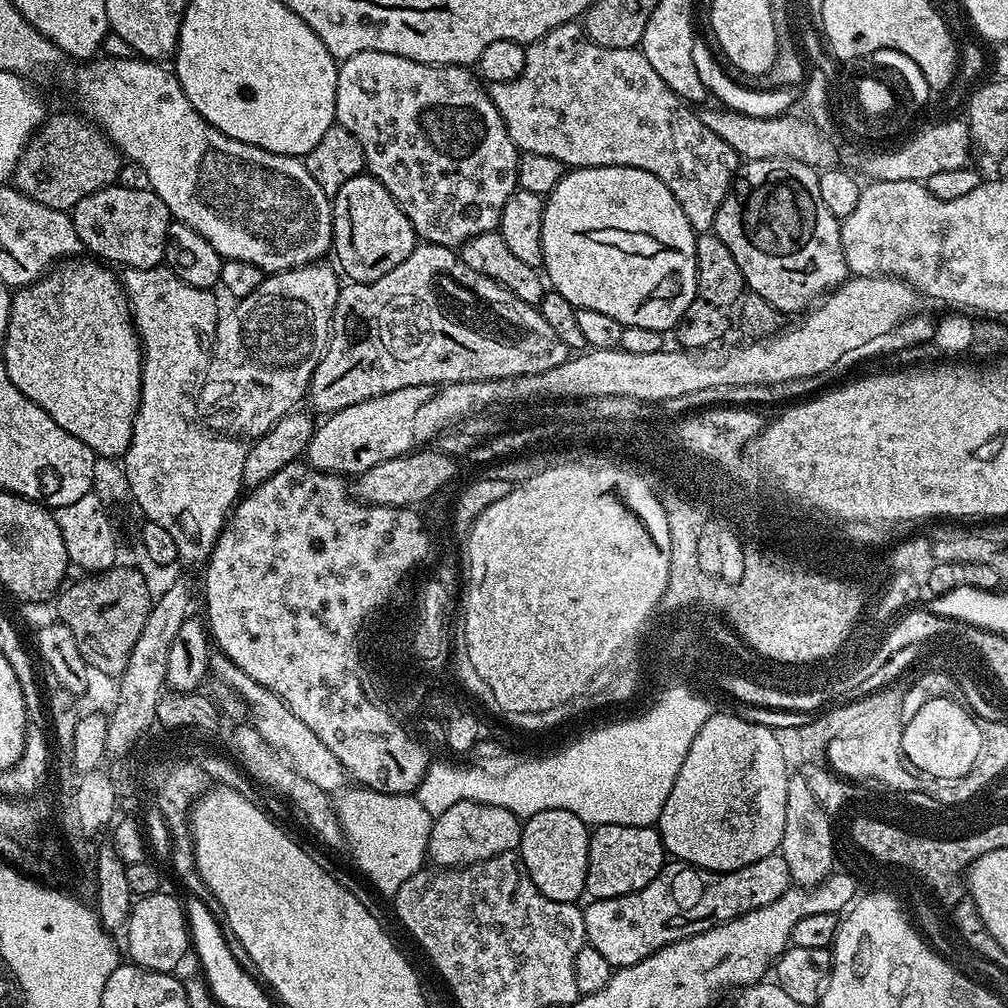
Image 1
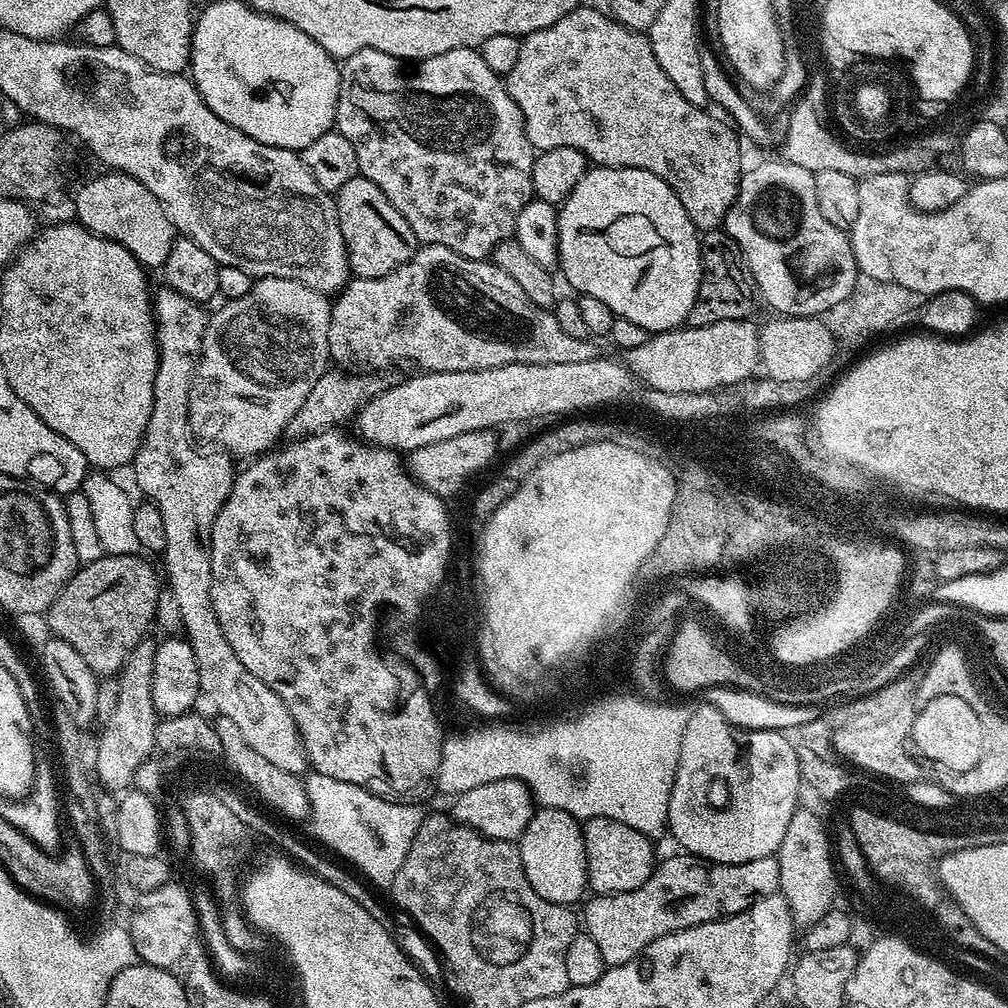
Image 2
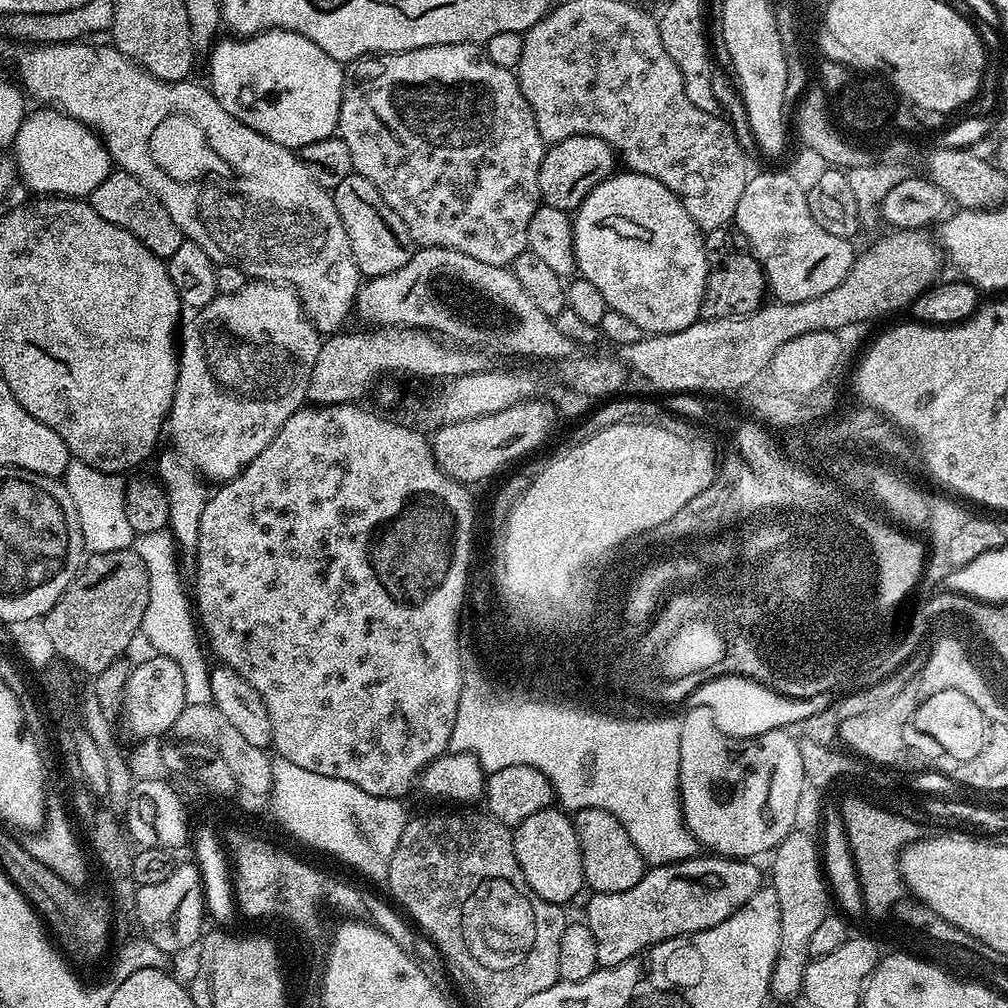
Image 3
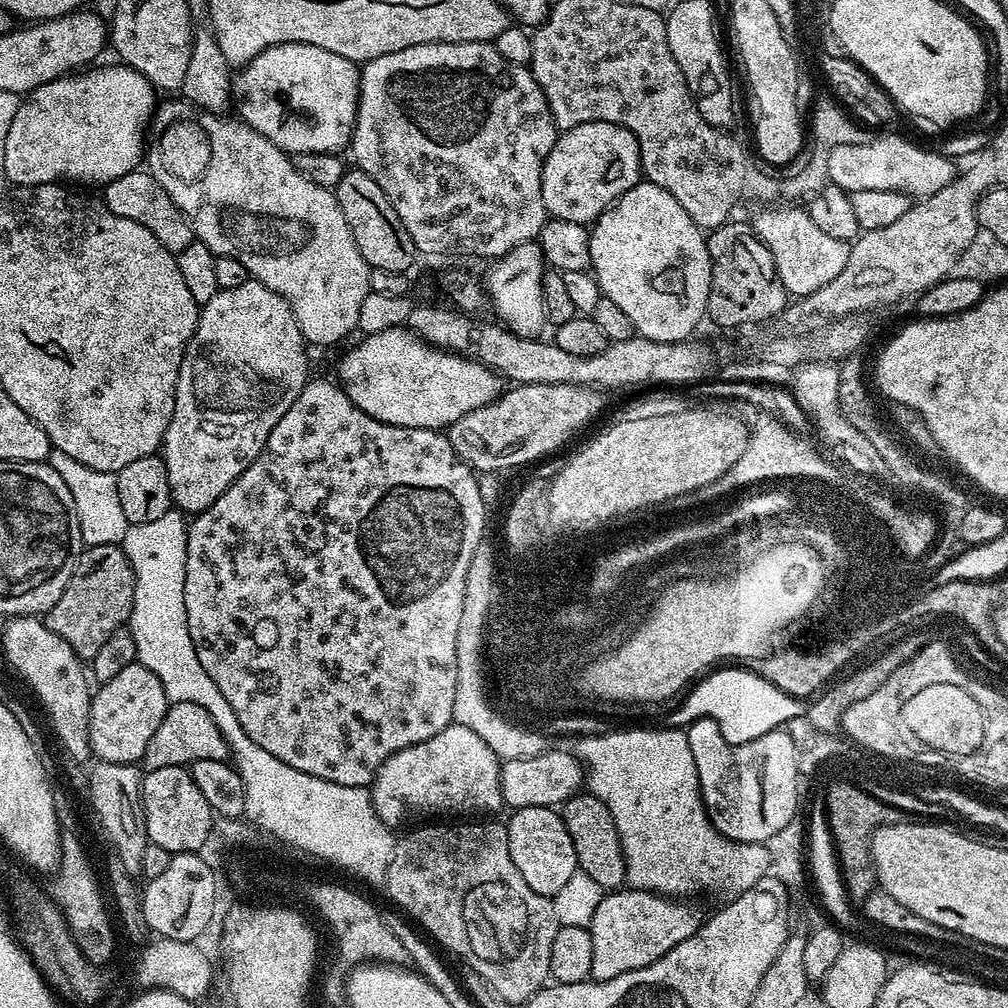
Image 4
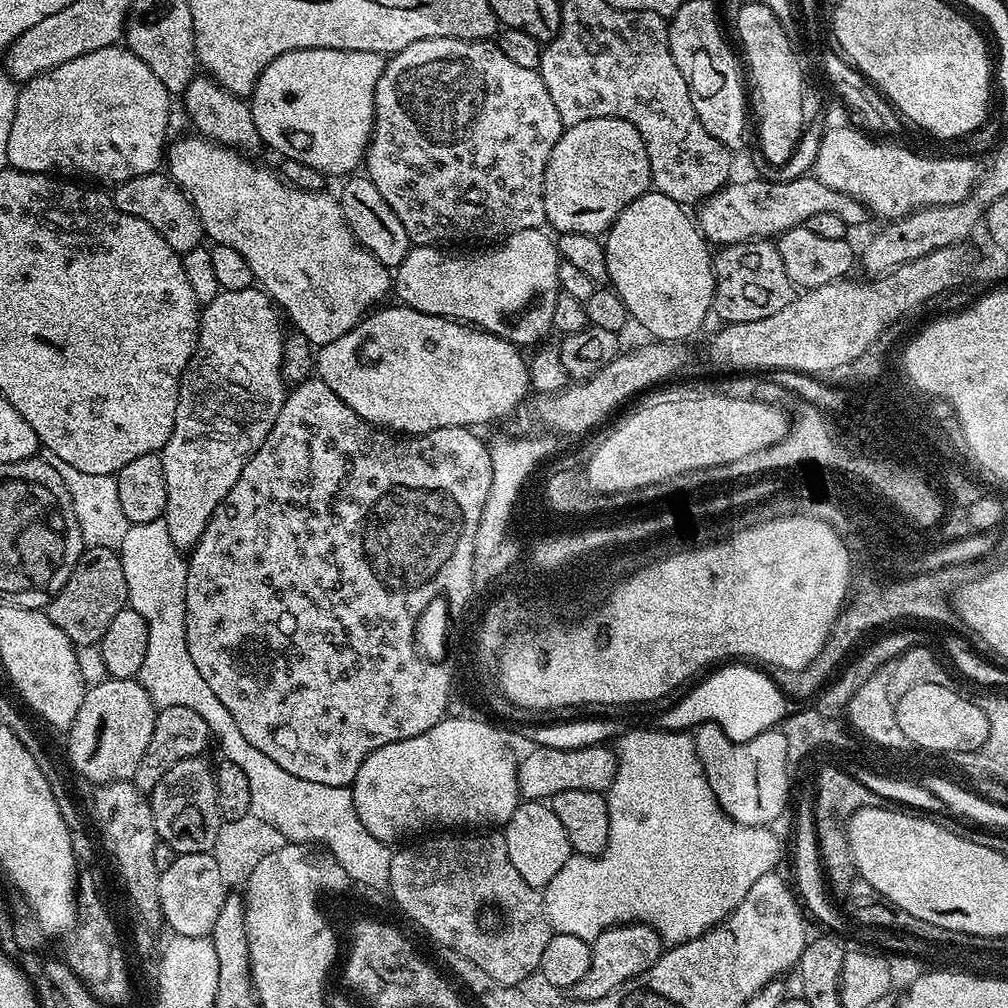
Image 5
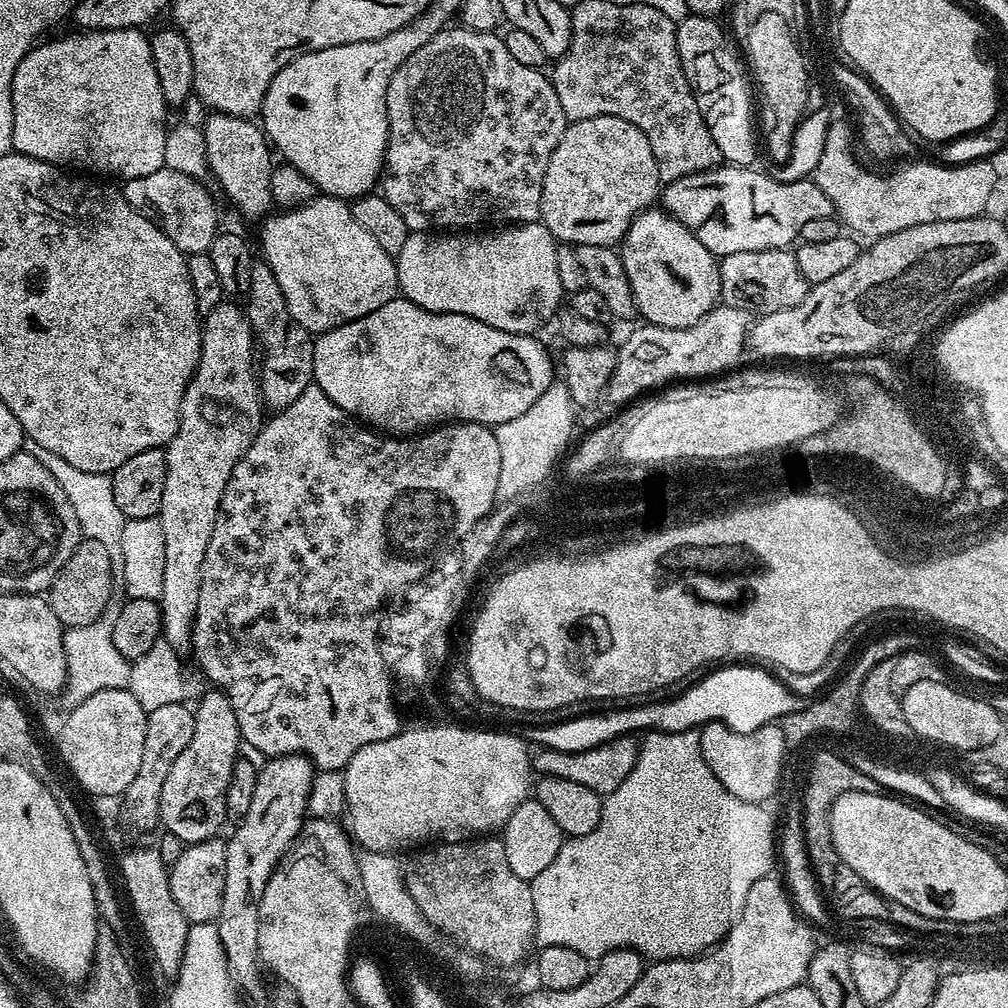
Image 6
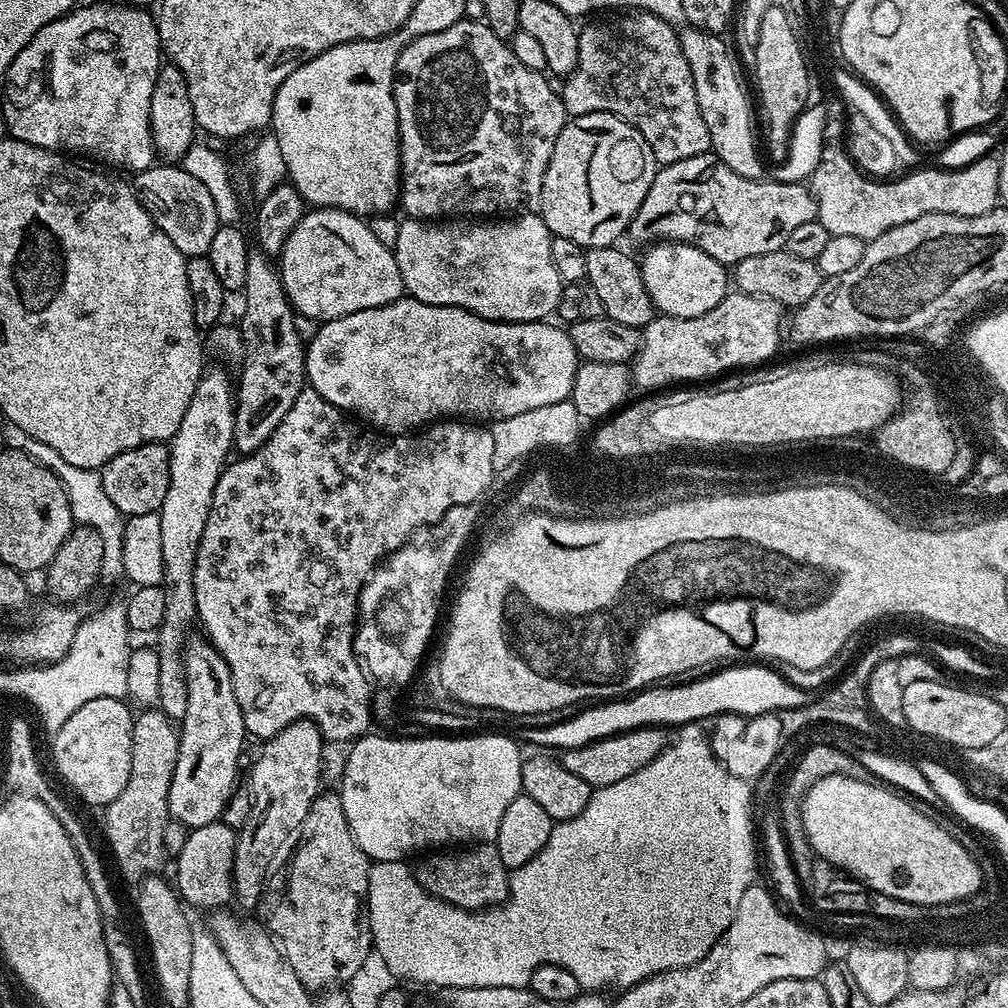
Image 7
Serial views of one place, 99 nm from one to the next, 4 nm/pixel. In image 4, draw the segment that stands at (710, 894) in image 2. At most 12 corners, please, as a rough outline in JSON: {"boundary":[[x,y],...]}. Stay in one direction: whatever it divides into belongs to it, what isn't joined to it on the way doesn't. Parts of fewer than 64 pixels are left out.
{"boundary":[[631,886],[587,927],[591,979],[658,962],[695,934],[684,898]]}

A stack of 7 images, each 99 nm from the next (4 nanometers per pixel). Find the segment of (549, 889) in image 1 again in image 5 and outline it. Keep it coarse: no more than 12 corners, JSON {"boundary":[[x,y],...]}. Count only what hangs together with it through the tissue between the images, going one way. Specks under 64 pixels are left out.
{"boundary":[[547,803],[502,831],[514,870],[543,890],[574,854]]}

